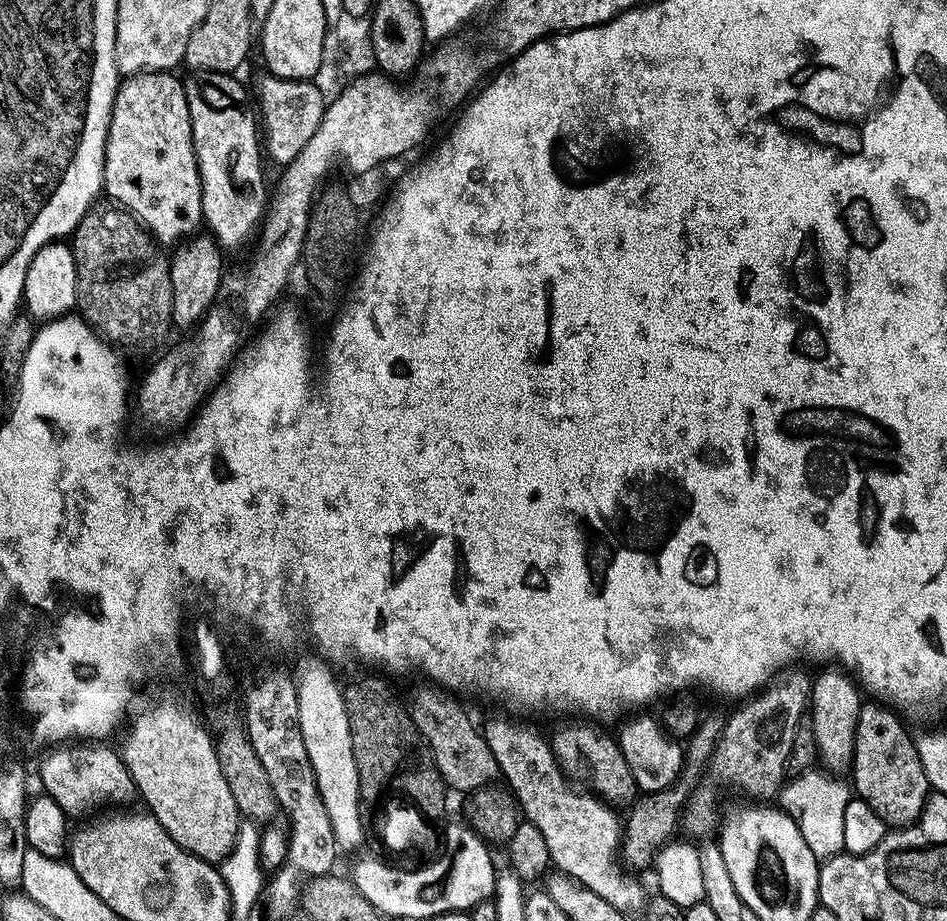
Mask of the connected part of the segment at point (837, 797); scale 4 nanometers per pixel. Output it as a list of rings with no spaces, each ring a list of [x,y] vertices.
[[[804,770],[796,774],[793,780],[791,777],[778,793],[778,804],[796,823],[798,830],[802,830],[802,838],[806,838],[806,846],[810,846],[810,850],[814,850],[818,858],[839,856],[844,852],[842,818],[846,818],[850,788],[847,783],[844,785],[842,781],[835,780],[832,777],[835,775],[831,771],[816,771]]]

